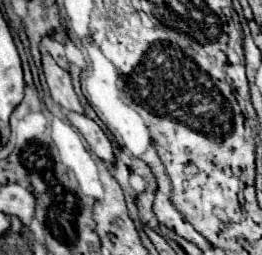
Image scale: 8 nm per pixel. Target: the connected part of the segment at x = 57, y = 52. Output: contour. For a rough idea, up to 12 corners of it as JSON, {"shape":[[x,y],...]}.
{"shape":[[42,38],[42,48],[58,62],[60,68],[70,70],[64,44]]}

